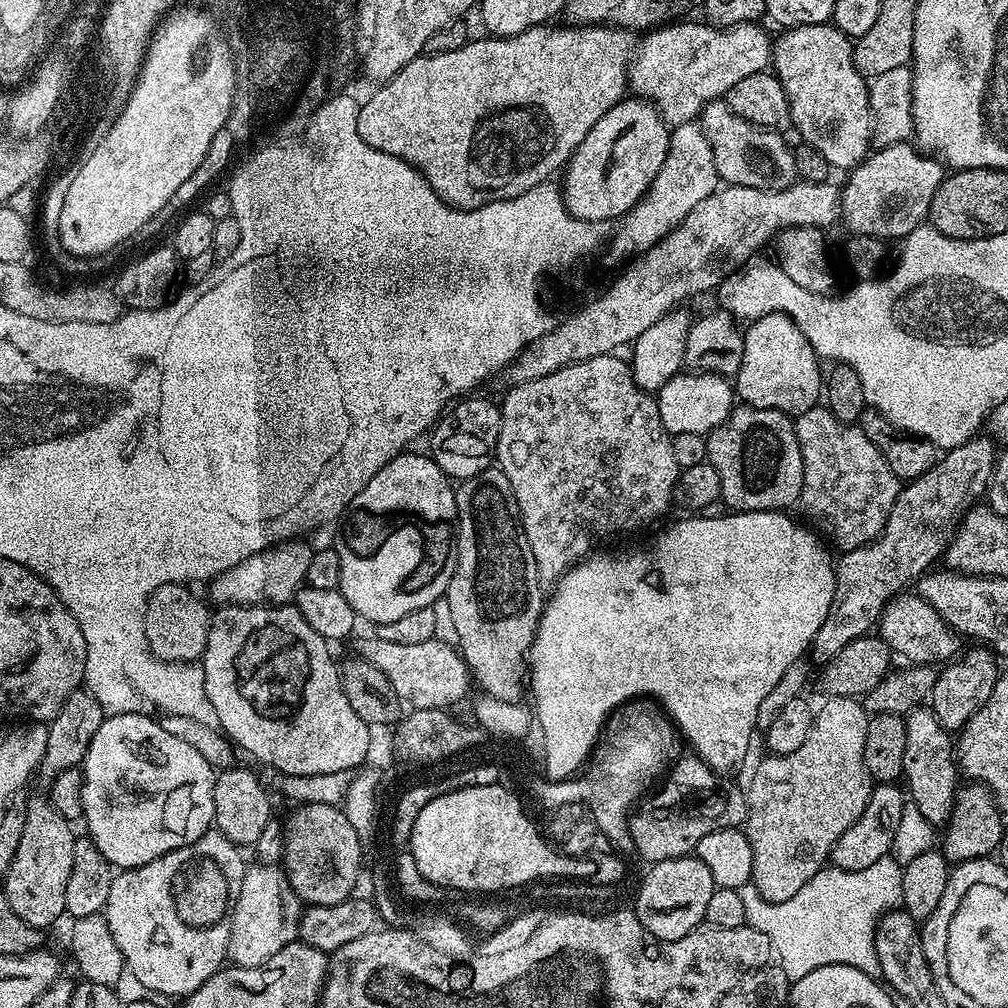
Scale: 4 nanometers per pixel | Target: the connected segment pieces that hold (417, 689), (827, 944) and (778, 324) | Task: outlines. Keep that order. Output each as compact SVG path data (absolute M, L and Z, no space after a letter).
M373 638L361 642L359 655L378 670L382 670L382 674L386 674L390 686L394 686L394 694L398 694L398 698L409 709L448 710L452 708L451 704L458 703L468 692L468 663L455 647L440 639L413 642L406 646L402 642L386 642Z
M890 854L860 871L842 871L835 866L825 866L797 894L780 903L762 898L756 884L746 883L738 888L745 907L746 926L770 938L783 972L790 982L810 974L818 966L828 965L854 966L867 976L879 977L881 964L876 952L877 922L885 913L901 905L902 872L903 865L897 863Z
M775 312L751 321L744 332L742 366L734 377L734 392L749 408L769 408L796 418L822 400L822 372L816 352L789 316Z

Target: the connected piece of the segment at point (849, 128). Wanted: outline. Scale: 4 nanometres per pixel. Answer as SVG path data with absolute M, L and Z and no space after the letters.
M811 24L798 26L779 33L772 45L771 71L782 82L790 102L792 128L822 159L836 168L851 170L870 155L874 144L874 113L868 97L869 81L854 66L853 41L836 29L836 25Z

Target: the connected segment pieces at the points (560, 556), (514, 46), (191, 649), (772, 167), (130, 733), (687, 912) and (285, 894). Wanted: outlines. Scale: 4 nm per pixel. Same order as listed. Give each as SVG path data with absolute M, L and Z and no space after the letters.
M611 354L590 358L588 361L576 361L554 370L554 374L511 385L507 389L509 392L504 396L504 404L499 405L500 433L494 453L494 464L502 474L506 474L514 490L514 498L518 498L518 510L522 514L526 542L530 542L530 550L534 553L534 566L538 566L538 578L544 586L555 585L575 564L585 559L593 551L592 543L595 540L600 540L603 536L616 536L619 532L636 532L639 528L654 523L667 508L673 507L672 491L682 471L674 458L673 435L662 426L655 395L644 392L636 385L629 361L619 360L618 357L620 356Z
M607 24L552 27L527 28L525 32L513 36L484 38L488 40L472 38L458 50L450 50L446 54L433 52L415 56L410 63L402 66L402 70L398 70L398 74L394 74L394 78L383 81L377 87L380 89L368 101L360 104L358 134L362 142L366 142L366 146L374 146L374 150L382 150L394 158L402 158L407 164L413 164L424 175L431 188L453 208L467 210L495 200L509 200L518 194L526 194L534 186L545 183L555 172L557 175L563 169L586 138L586 134L594 130L594 122L598 122L598 118L602 118L606 110L610 110L625 99L628 88L628 66L638 43L637 37L632 37L635 35L629 29L613 28Z
M188 584L158 586L144 605L144 629L150 650L165 664L190 664L206 651L206 638L212 625L210 608L203 604Z
M727 99L710 101L700 113L698 123L706 134L706 142L710 142L710 150L714 150L716 175L725 185L777 192L797 183L796 156L785 137L734 114Z
M139 712L138 714L118 714L117 716L105 718L102 726L98 726L98 730L86 750L82 771L84 774L82 794L80 795L82 810L84 811L82 824L88 827L85 828L87 835L92 837L94 846L98 846L98 850L102 852L102 858L106 858L113 869L137 868L146 862L154 862L168 852L173 852L198 842L198 838L202 838L202 834L206 834L213 827L216 819L214 782L216 781L217 773L214 771L212 764L206 762L206 758L202 758L202 754L198 754L198 750L194 750L194 746L189 746L188 743L174 738L174 734L170 734L165 730L160 725L159 719L153 718L151 715Z
M689 854L673 860L657 860L649 868L652 869L645 874L634 903L635 914L642 926L659 940L677 940L701 927L705 923L710 894L717 888L714 874L710 874L706 862Z
M259 862L245 867L240 892L234 897L232 937L227 959L237 968L253 968L267 964L282 946L297 943L300 935L302 901L288 885L283 867Z

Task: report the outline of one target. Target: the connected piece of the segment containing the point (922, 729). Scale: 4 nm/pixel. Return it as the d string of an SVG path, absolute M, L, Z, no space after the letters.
M921 706L908 713L904 725L906 726L906 758L904 759L903 783L906 785L907 795L911 803L918 810L922 810L922 816L926 822L933 826L947 825L952 816L952 807L956 804L956 789L958 787L958 752L954 747L953 733L948 732L938 722L938 718L932 713L931 707Z

